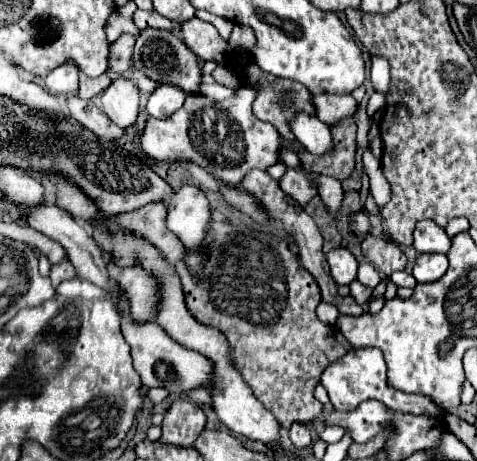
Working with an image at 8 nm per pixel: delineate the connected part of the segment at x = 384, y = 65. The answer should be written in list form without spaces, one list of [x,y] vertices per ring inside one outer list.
[[[372,56],[372,84],[376,88],[376,92],[388,94],[390,88],[390,64],[386,58],[380,56]]]

